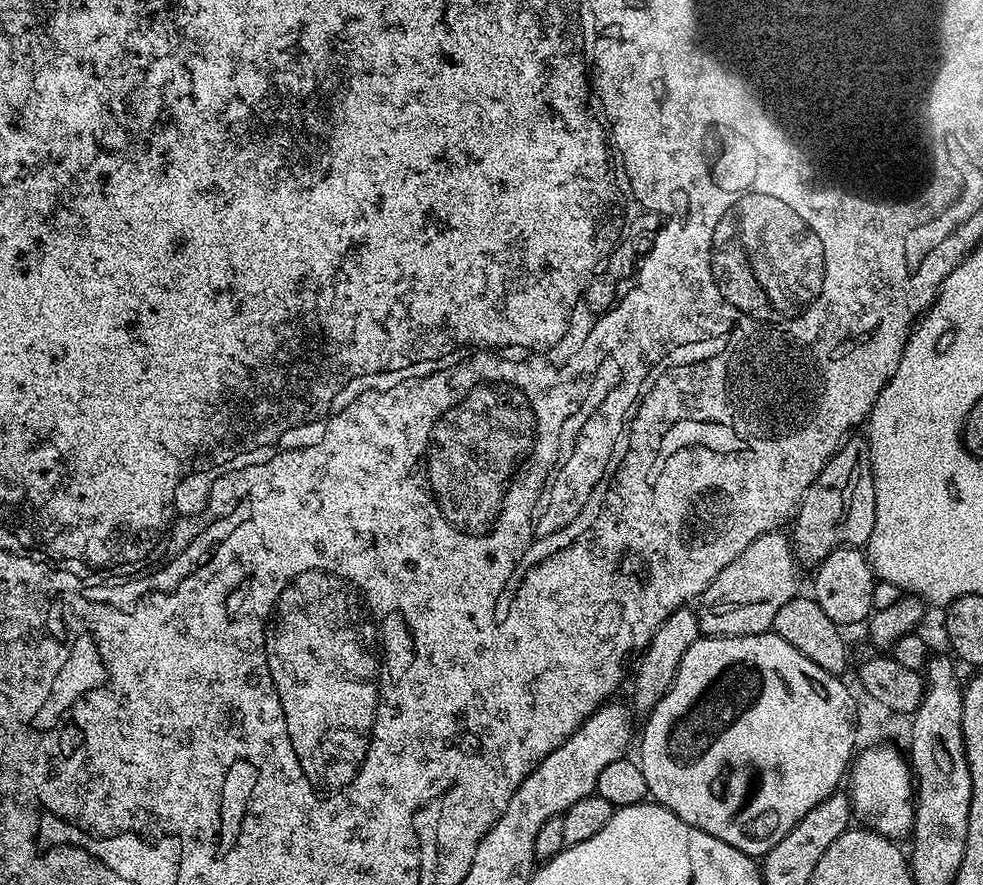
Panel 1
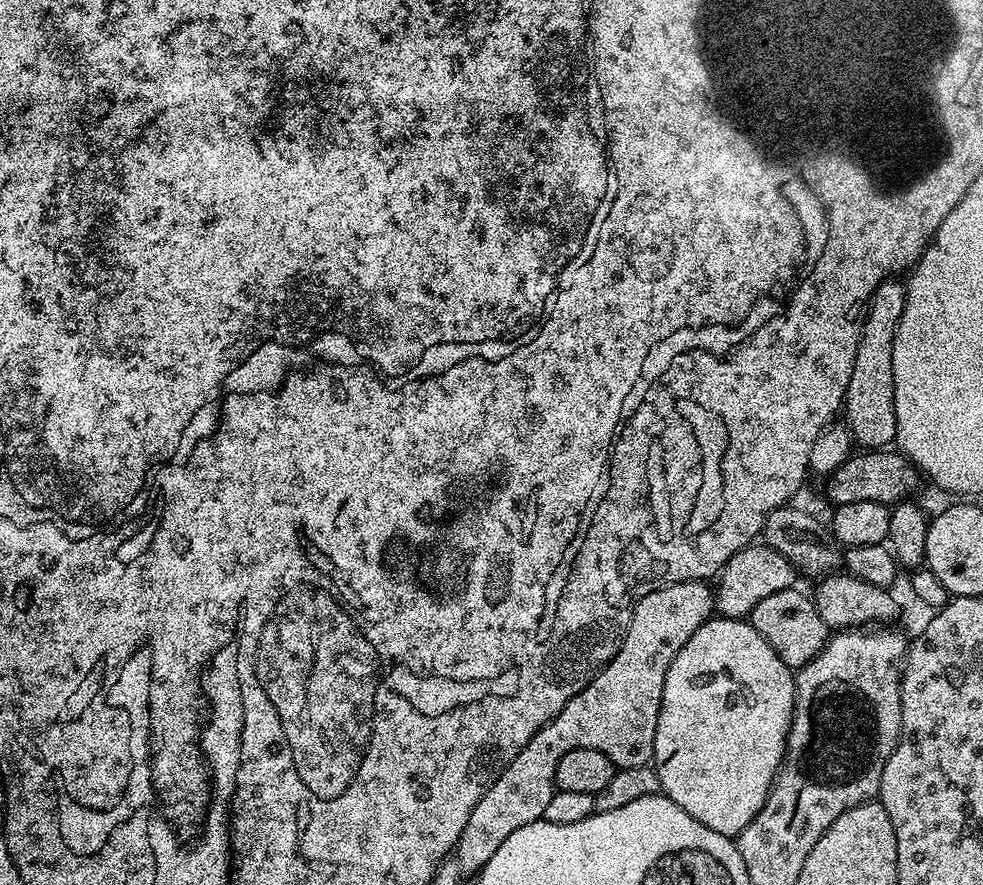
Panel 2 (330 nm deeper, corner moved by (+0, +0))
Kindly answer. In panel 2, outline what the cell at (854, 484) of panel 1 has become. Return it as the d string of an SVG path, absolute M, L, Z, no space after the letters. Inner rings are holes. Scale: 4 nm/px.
M889 278L876 288L864 314L864 325L858 342L858 354L854 358L854 370L850 374L850 386L846 386L842 416L852 439L861 449L884 450L896 439L896 415L894 414L894 334L902 322L904 293L903 279Z

